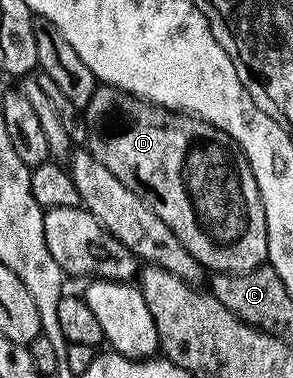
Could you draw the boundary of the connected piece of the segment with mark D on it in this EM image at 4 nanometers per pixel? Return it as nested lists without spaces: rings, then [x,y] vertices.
[[[109,85],[95,86],[92,101],[84,109],[86,127],[90,130],[90,154],[116,176],[132,193],[136,193],[180,237],[180,245],[200,261],[207,272],[226,271],[230,275],[251,271],[267,262],[268,233],[264,205],[256,185],[256,177],[231,135],[216,125],[181,111],[168,111],[138,99],[126,91]]]

